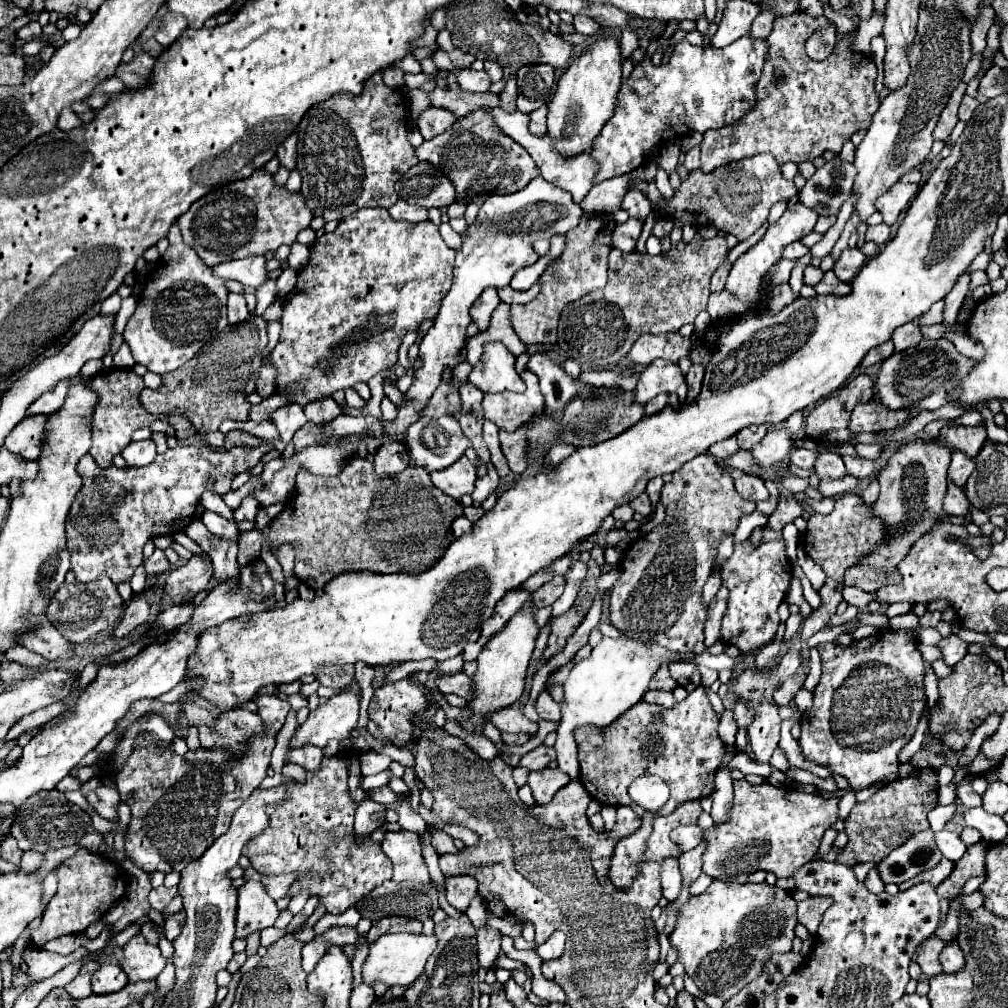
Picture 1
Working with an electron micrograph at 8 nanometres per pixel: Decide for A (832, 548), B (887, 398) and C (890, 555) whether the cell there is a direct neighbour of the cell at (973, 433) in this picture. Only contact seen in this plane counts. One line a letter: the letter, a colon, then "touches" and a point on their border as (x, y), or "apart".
A: apart
B: apart
C: touches (945, 445)

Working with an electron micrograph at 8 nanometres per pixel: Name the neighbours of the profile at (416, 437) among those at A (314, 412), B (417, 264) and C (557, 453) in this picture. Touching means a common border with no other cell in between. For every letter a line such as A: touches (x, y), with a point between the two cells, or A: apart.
A: apart
B: apart
C: apart

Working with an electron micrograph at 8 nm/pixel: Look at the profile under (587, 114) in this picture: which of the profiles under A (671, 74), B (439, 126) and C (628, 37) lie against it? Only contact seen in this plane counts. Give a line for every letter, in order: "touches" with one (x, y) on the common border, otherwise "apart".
A: touches (608, 119)
B: apart
C: touches (619, 49)

